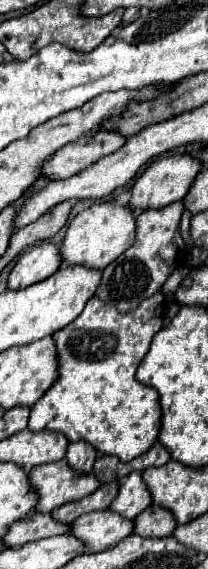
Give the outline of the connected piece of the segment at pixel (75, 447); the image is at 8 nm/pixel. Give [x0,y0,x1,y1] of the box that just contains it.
[66,441,96,473]

